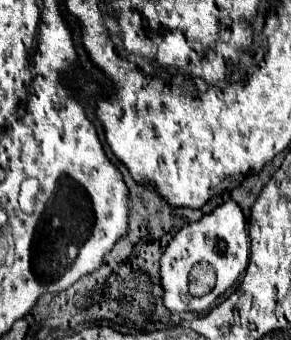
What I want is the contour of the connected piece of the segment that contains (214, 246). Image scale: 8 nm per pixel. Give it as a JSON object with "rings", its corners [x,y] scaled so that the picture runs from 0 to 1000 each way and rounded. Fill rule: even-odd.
{"rings":[[[787,588],[746,606],[725,629],[698,635],[684,653],[643,659],[636,671],[622,671],[615,688],[601,688],[601,700],[581,712],[574,735],[560,741],[560,759],[553,759],[553,824],[567,847],[560,888],[588,918],[670,912],[663,906],[670,876],[649,871],[643,835],[649,835],[649,794],[691,765],[711,765],[718,776],[753,782],[746,818],[759,841],[746,841],[746,876],[828,818],[835,794],[849,794],[849,771],[856,771],[849,647],[835,635],[835,618],[808,594]]]}

